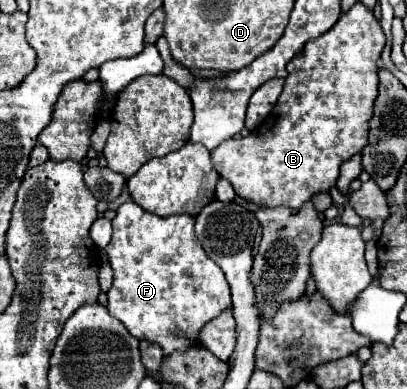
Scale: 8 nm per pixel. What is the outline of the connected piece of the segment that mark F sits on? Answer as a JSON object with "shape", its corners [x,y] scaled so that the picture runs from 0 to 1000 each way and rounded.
{"shape":[[[319,514],[290,535],[290,550],[275,566],[275,586],[280,602],[260,632],[265,674],[280,694],[280,730],[265,746],[265,802],[290,817],[329,869],[388,884],[403,900],[403,915],[418,915],[432,900],[452,905],[472,889],[486,889],[491,848],[516,823],[560,797],[570,771],[550,699],[521,663],[511,663],[486,612],[477,607],[477,560],[462,550],[398,560],[359,545]]]}

